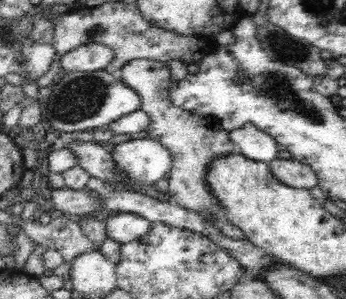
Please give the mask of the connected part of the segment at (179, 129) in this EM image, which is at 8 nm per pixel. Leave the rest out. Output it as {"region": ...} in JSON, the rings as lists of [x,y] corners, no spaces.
{"region":[[[133,60],[121,67],[121,80],[140,95],[141,108],[148,118],[150,139],[154,139],[172,155],[172,168],[168,174],[171,203],[176,203],[200,214],[209,224],[216,226],[218,216],[224,214],[224,206],[220,205],[213,190],[209,190],[207,182],[208,164],[220,156],[241,154],[240,149],[231,144],[229,132],[216,124],[204,122],[203,118],[180,109],[169,98],[170,67],[161,61]]]}

